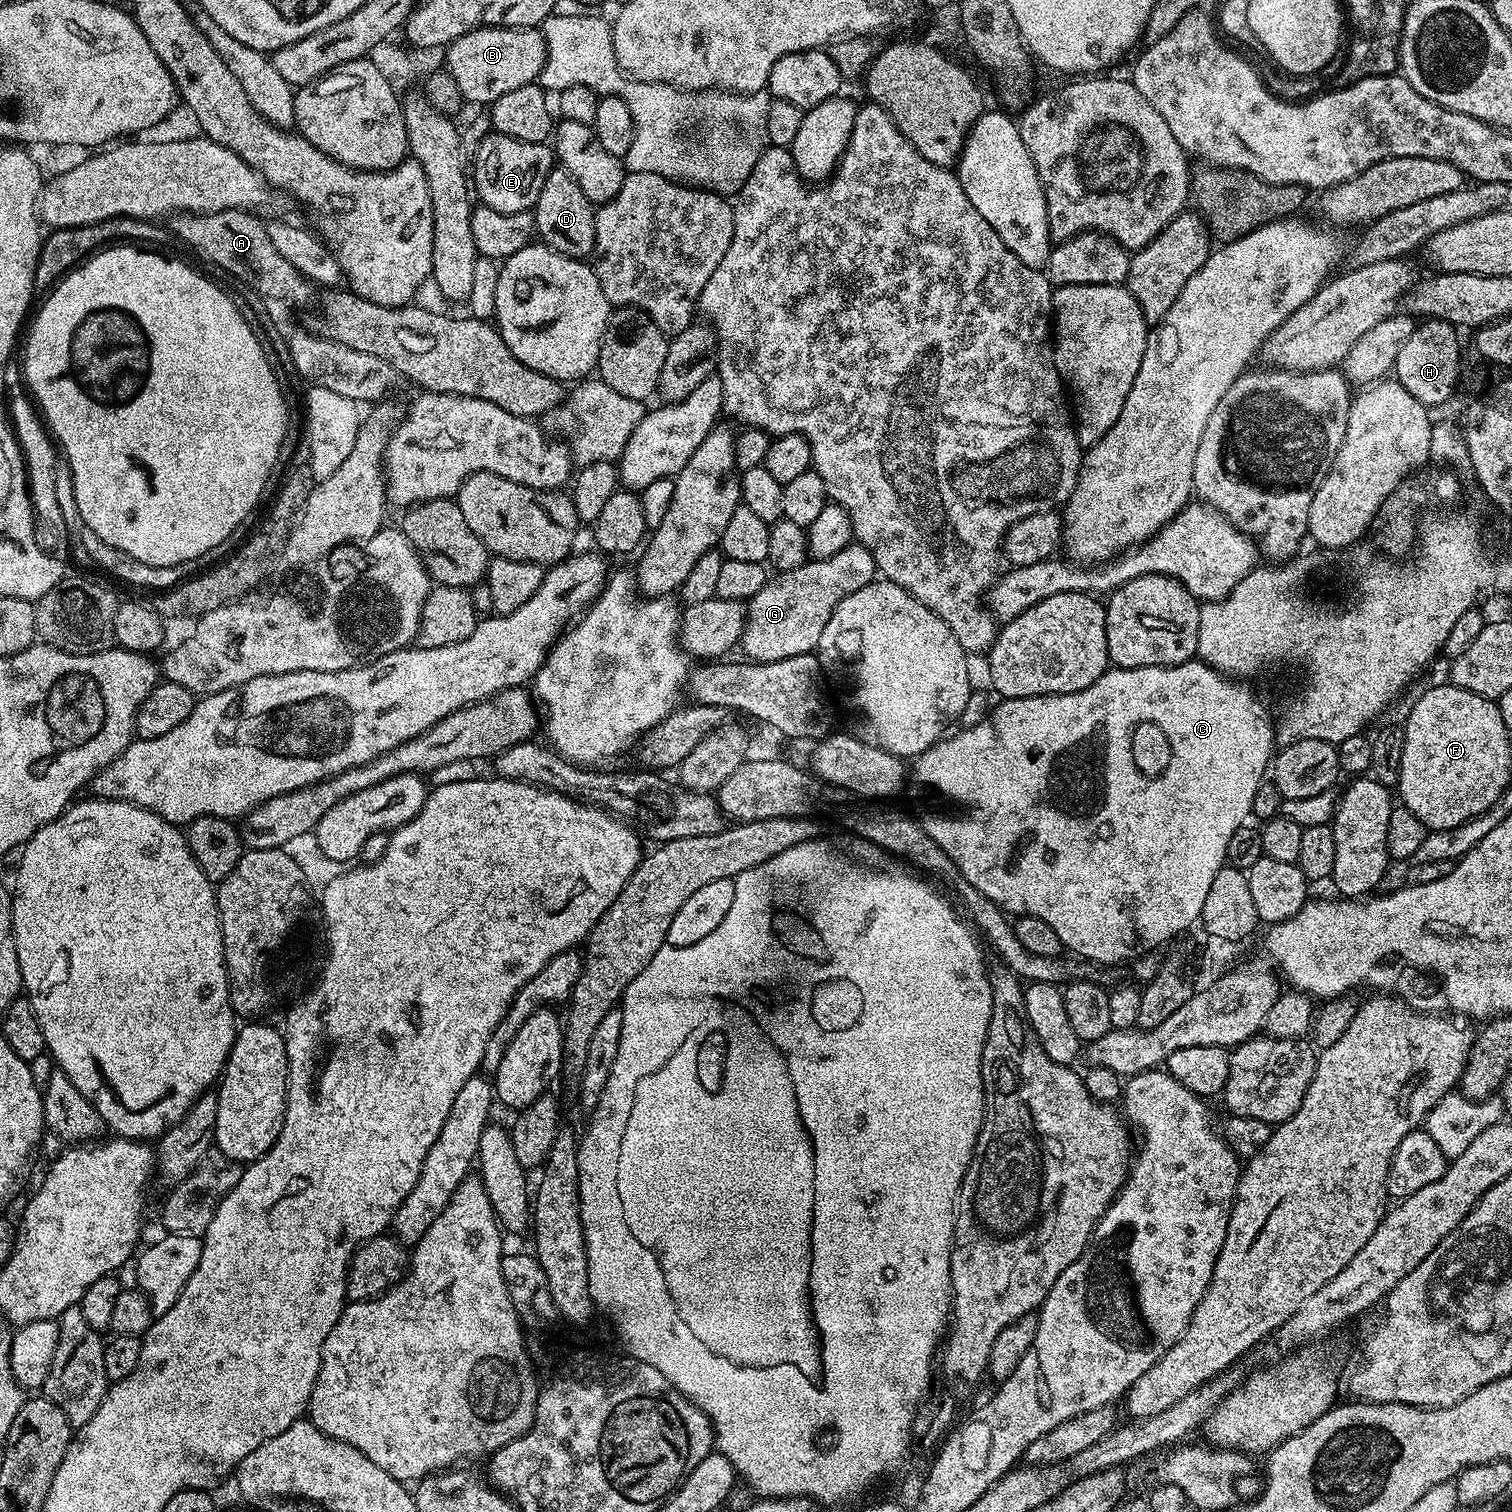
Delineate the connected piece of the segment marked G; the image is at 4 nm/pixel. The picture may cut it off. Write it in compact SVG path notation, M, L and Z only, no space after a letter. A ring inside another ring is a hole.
M847 544L828 558L809 559L794 570L777 573L747 601L747 626L740 643L749 661L765 664L813 653L820 644L826 622L842 599L868 585L877 575L873 555L861 544Z

